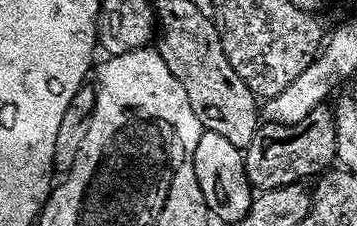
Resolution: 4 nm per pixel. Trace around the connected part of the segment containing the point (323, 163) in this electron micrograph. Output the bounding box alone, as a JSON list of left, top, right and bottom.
[244,105,335,192]

